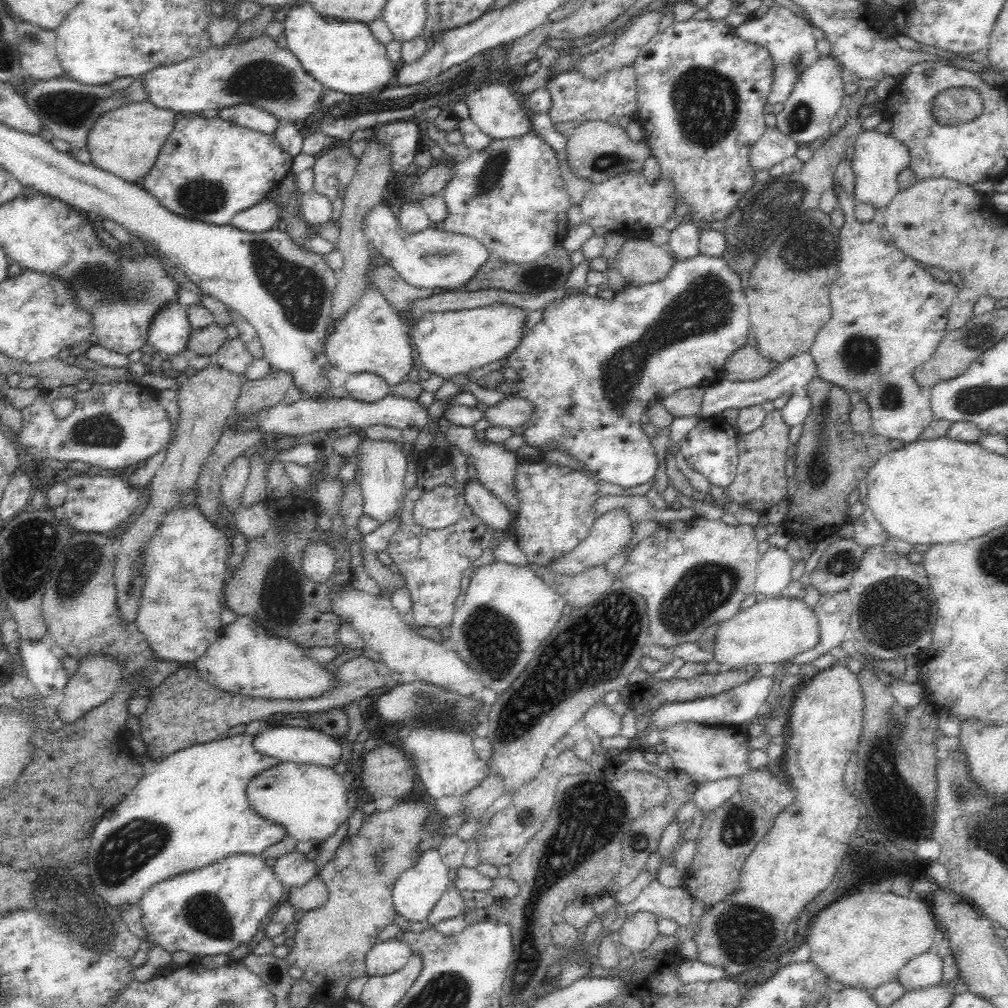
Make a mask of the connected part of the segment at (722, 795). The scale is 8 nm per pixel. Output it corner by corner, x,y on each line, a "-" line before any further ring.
728,777
714,782
697,783
693,803
696,811
708,814
720,808
740,786
740,777

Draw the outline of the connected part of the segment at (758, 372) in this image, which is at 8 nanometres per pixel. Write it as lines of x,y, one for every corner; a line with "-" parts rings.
748,345
737,349
724,363
724,378
731,381
748,381
748,380
756,380
768,374
770,372
771,360
763,358
758,352
757,349
754,349

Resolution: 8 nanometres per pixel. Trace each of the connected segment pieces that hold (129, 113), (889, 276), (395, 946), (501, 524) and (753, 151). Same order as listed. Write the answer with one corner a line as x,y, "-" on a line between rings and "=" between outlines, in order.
146,99
128,103
100,114
100,118
94,122
94,126
90,128
90,132
86,136
85,148
90,153
91,163
94,166
119,176
129,183
139,184
146,172
154,166
162,144
166,142
174,128
174,122
176,122
176,113
173,110
158,108
=
836,181
832,182
831,188
836,193
838,209
846,220
839,229
840,264
829,292
831,317
818,331
809,356
814,359
816,377
848,391
848,394
856,392
866,401
874,434
898,439
903,444
911,443
935,419
931,389
922,388
913,372
918,365
934,356
942,338
948,334
950,306
961,287
937,282
924,267
898,249
882,221
860,222
855,218
853,195
846,193
=
397,937
378,942
366,952
366,973
370,977
392,974
406,966
412,955
409,945
=
474,480
465,487
465,499
472,512
495,530
508,528
513,520
506,505
494,496
490,490
=
776,126
767,127
766,132
750,149
748,163
754,172
768,171
775,164
794,155
796,148
798,148
798,142
793,138
782,134

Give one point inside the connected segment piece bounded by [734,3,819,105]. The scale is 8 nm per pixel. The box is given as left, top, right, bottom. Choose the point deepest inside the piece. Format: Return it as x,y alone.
788,38

